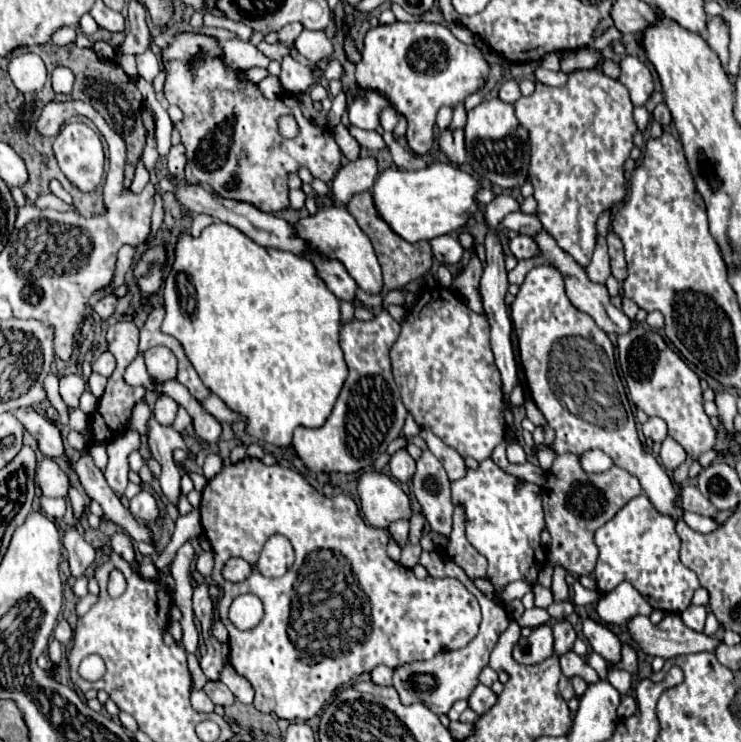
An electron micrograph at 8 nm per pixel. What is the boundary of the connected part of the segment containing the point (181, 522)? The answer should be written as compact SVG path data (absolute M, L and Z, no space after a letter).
M194 509L192 513L188 513L184 517L178 517L176 531L174 531L170 543L166 545L166 551L162 555L158 555L158 559L156 559L156 569L158 571L164 569L172 561L172 557L180 549L180 545L190 541L192 537L200 537L200 533L202 533L202 525L200 525L200 513L198 513L198 509Z

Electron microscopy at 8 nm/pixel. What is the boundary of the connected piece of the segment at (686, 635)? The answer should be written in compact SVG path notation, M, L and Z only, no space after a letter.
M638 615L628 621L626 629L644 653L662 659L686 653L714 651L718 645L718 639L688 629L678 615L666 615L658 625L650 623L648 617Z

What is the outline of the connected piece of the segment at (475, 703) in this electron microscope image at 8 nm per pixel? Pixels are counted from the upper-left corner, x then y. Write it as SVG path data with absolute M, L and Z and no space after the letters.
M480 683L480 685L470 693L470 697L468 697L468 707L470 707L472 711L476 711L478 715L484 715L496 701L498 701L498 695L496 695L490 687L486 687L486 685Z

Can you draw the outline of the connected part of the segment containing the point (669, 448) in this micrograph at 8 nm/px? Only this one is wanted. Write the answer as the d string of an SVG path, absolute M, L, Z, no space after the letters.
M666 437L666 439L662 441L660 457L662 457L662 465L672 471L672 469L676 469L680 463L686 461L686 451L684 451L684 447L680 447L680 443L676 443L672 437Z

